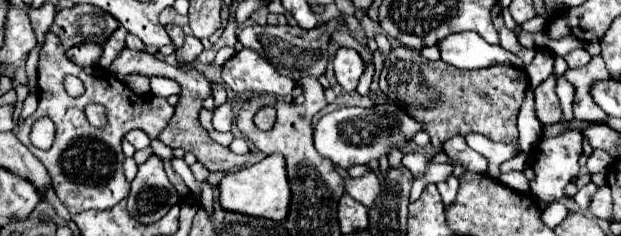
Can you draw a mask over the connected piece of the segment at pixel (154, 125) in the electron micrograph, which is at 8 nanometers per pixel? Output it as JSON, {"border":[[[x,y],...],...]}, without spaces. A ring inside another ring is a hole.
{"border":[[[53,32],[45,34],[45,42],[39,50],[39,66],[37,66],[37,90],[39,90],[39,108],[25,120],[25,124],[17,130],[17,138],[43,162],[51,176],[51,186],[57,192],[59,200],[69,208],[71,214],[97,208],[107,210],[119,204],[123,198],[129,196],[131,184],[123,176],[123,152],[121,152],[121,140],[123,136],[133,129],[141,129],[147,132],[151,140],[157,139],[160,132],[169,123],[173,116],[173,106],[167,104],[165,98],[155,96],[139,96],[133,94],[123,82],[113,78],[109,70],[105,68],[83,68],[71,62],[65,56],[65,48],[55,38]],[[67,74],[73,74],[83,80],[85,94],[81,98],[67,96],[63,88],[63,78]],[[89,102],[103,104],[109,112],[109,124],[105,130],[93,128],[85,118],[85,106]],[[49,116],[57,128],[55,142],[49,150],[41,150],[33,144],[29,144],[29,132],[35,124],[35,120]]]}

